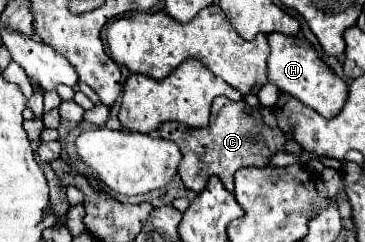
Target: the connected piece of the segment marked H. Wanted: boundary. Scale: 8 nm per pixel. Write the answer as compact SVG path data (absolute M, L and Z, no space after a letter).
M270 34L270 58L268 58L268 80L280 88L280 92L286 92L294 98L298 98L302 104L310 106L324 118L334 118L346 98L348 98L348 86L342 78L338 78L316 54L312 44L304 36L284 36L284 34Z

